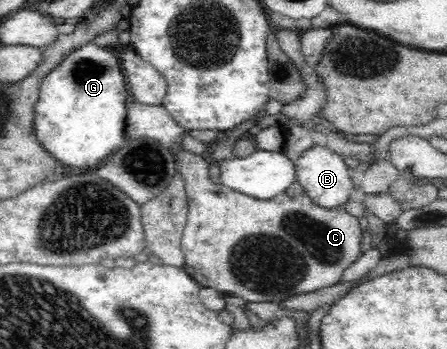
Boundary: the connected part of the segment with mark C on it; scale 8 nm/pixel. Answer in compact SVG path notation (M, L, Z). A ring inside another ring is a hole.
M178 148L174 151L174 158L190 207L180 236L180 248L184 255L182 268L200 287L212 287L250 303L283 303L290 297L341 282L344 271L362 255L359 219L345 205L324 207L316 203L307 192L292 198L285 190L278 192L273 198L260 200L243 192L236 192L224 184L216 184L210 178L206 160L200 155Z

